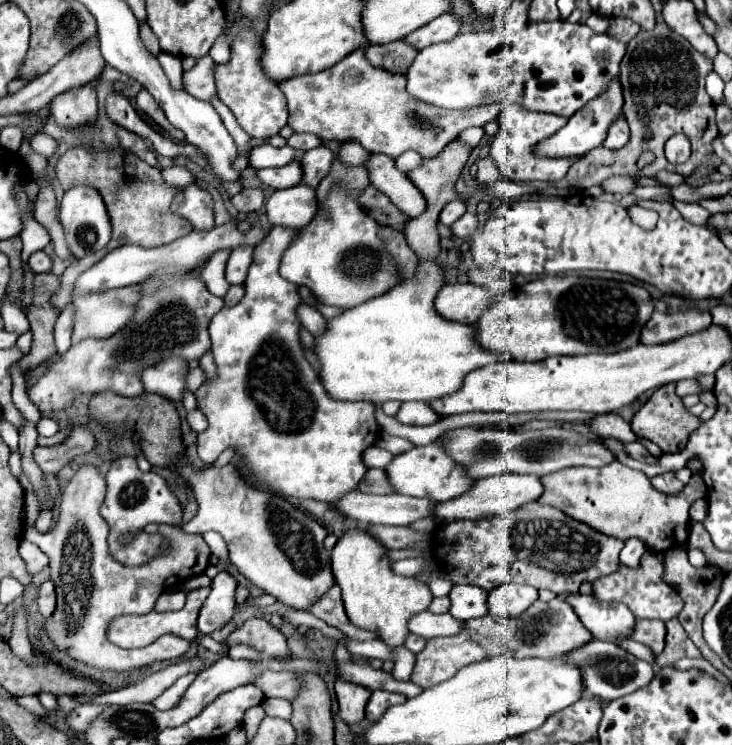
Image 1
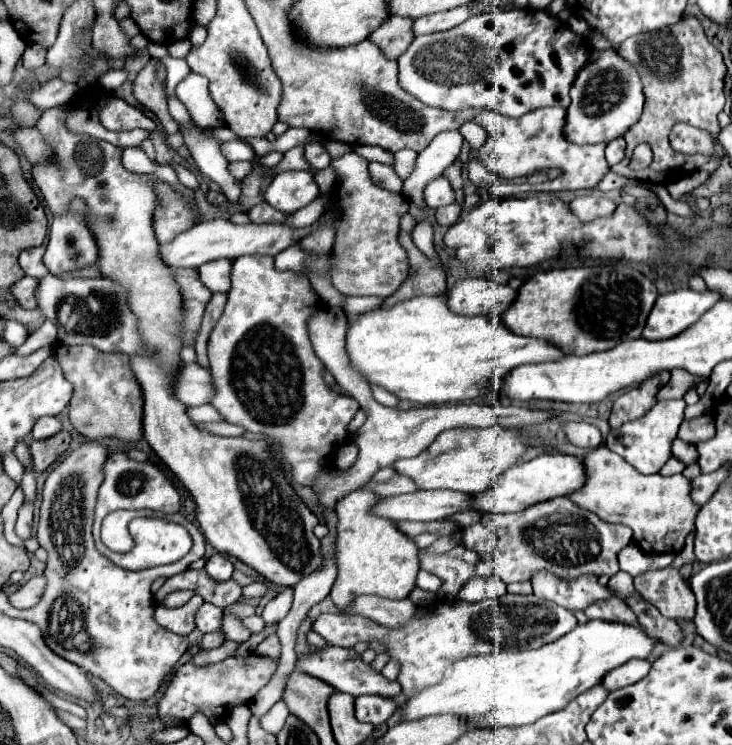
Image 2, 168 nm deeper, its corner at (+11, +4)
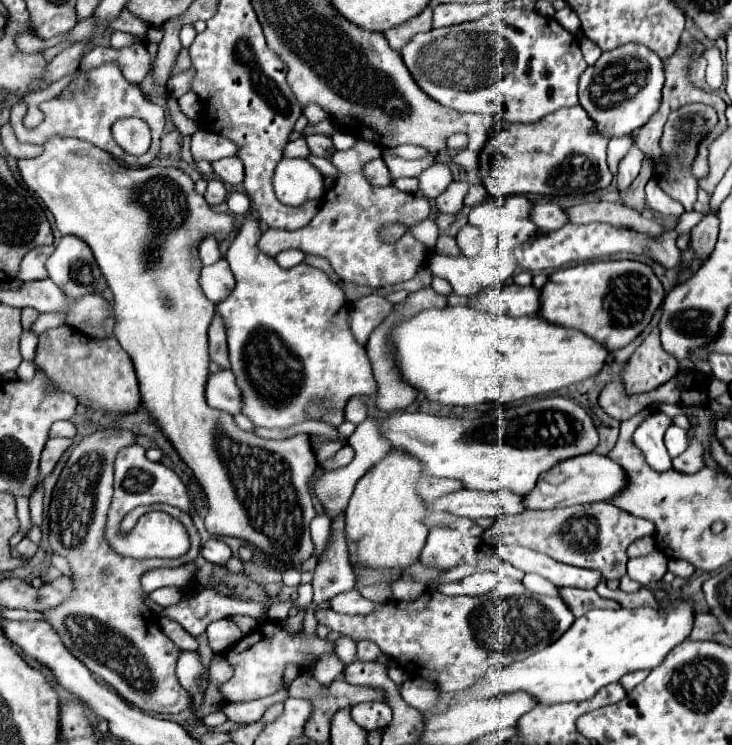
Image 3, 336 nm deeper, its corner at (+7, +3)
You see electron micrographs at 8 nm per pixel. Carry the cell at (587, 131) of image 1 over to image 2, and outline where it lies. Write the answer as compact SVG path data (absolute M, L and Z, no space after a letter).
M615 48L591 50L589 62L577 74L571 86L571 106L567 110L565 136L575 144L599 144L621 138L633 124L639 122L645 104L641 76L635 66L629 66Z

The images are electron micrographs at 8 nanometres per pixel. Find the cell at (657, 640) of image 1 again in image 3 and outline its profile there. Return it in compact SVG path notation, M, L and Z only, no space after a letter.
M559 589L563 599L569 603L575 617L585 615L591 609L617 609L619 605L611 599L603 599L597 591L585 591L585 589Z

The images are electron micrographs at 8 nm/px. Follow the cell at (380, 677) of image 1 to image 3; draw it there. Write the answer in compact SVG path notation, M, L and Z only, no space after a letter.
M359 641L357 643L357 661L361 661L361 663L377 661L379 655L381 655L381 651L375 643L369 643L369 641Z

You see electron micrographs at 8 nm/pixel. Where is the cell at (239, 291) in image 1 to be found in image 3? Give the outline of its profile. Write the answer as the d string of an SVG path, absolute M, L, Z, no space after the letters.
M215 313L213 321L209 325L209 357L221 369L229 369L227 343L225 343L225 327L223 327L223 319L217 313Z

